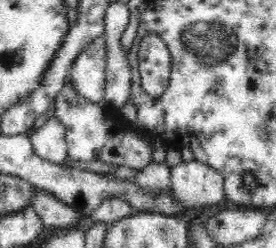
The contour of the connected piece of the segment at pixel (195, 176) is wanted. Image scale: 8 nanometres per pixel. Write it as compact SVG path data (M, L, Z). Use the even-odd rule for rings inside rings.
M196 160L181 161L171 168L170 189L186 210L218 205L224 200L224 175Z

